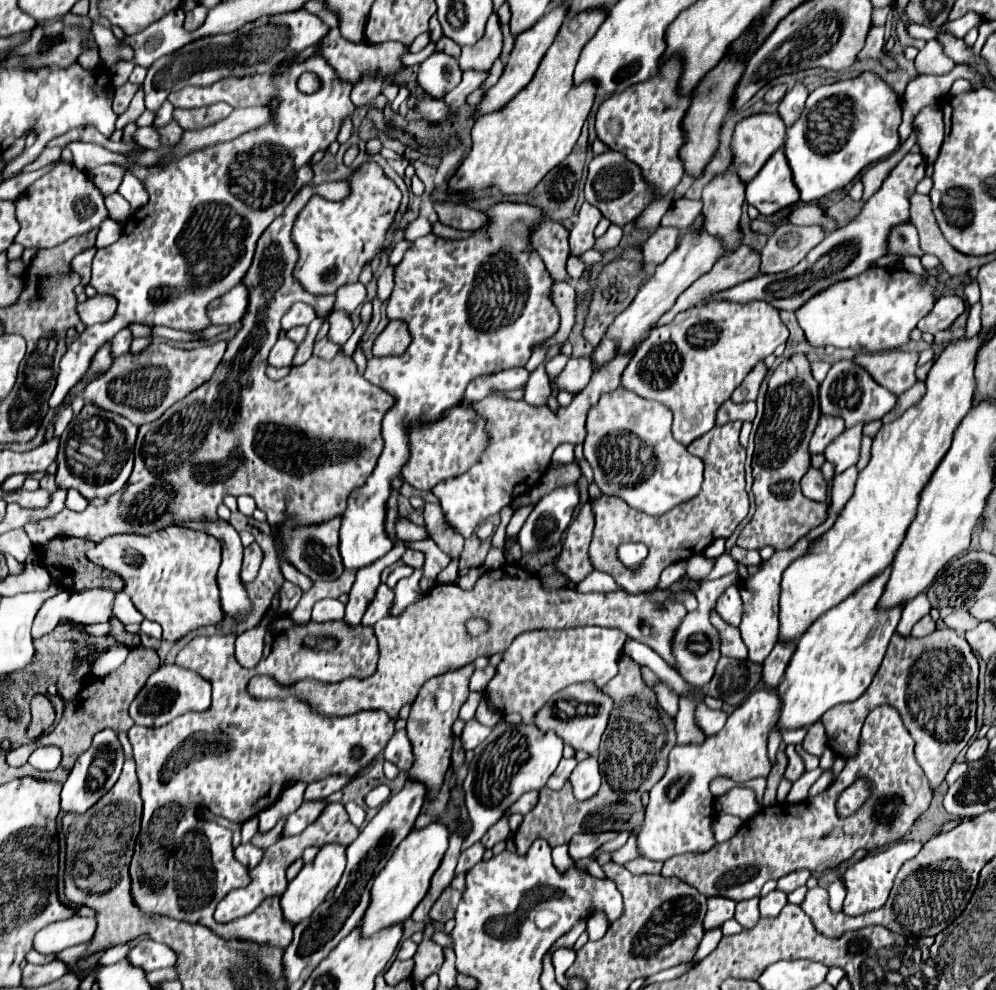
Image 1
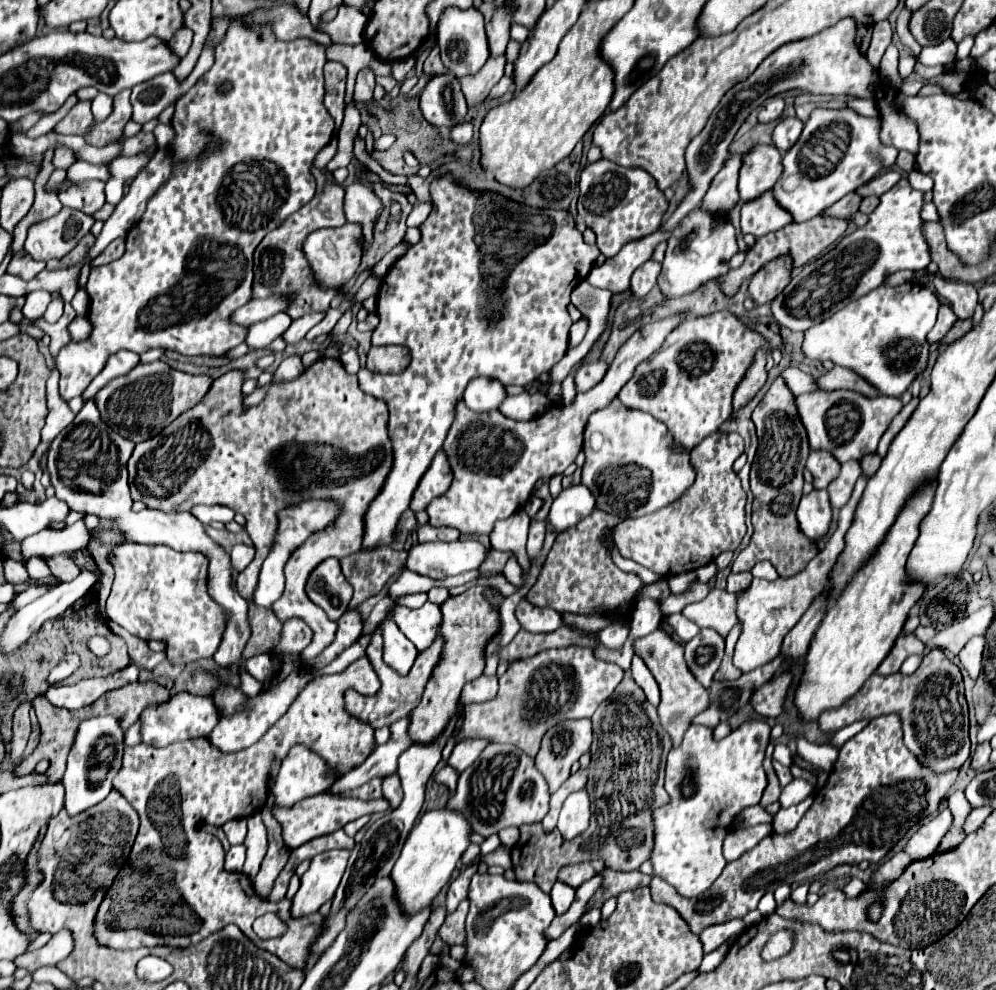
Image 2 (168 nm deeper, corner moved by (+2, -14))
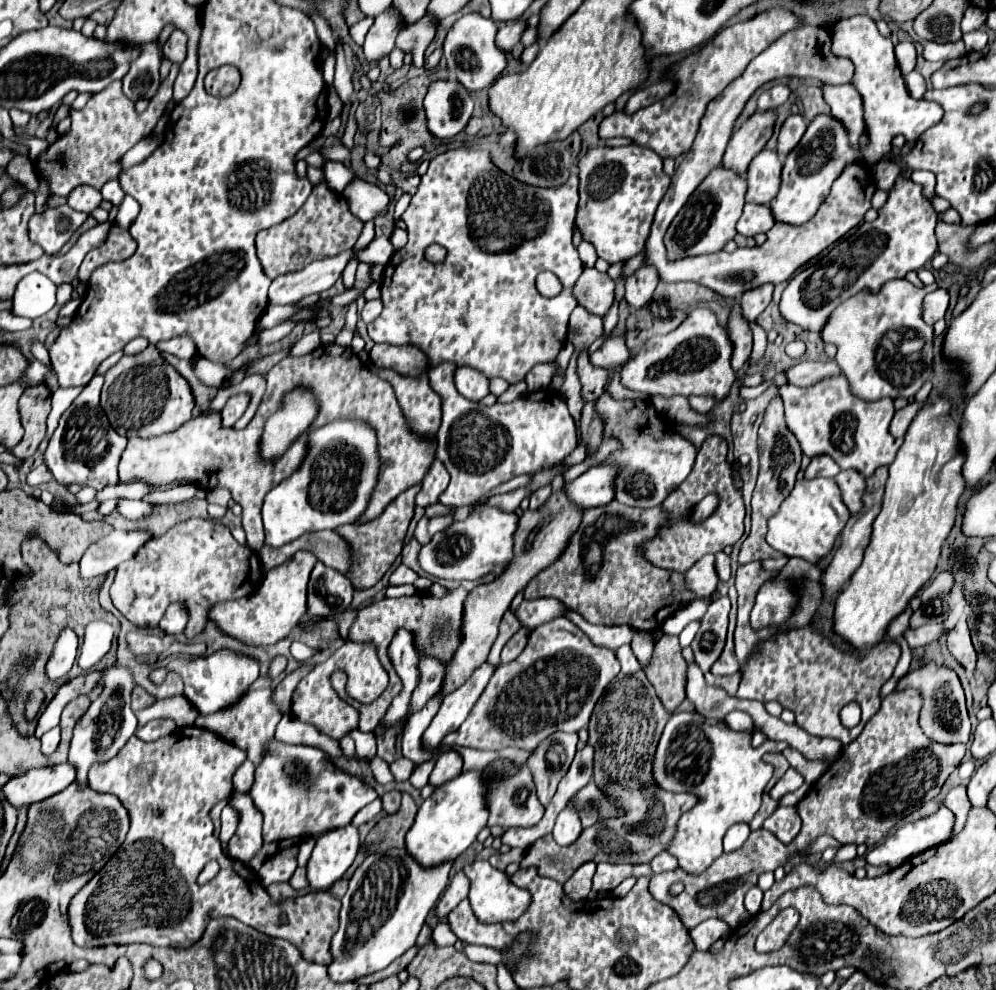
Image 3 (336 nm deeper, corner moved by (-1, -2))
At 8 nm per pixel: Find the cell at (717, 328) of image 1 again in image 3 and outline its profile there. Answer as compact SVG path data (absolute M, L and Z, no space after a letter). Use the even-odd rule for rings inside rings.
M697 308L689 314L689 318L673 332L665 336L653 336L647 340L641 350L623 366L621 382L629 390L645 392L645 394L661 394L661 396L715 396L717 402L721 402L737 374L733 368L729 368L731 358L731 342L725 328L717 324L717 318L707 308Z

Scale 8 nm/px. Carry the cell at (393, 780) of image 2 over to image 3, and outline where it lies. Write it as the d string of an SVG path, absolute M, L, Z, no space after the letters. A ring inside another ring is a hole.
M391 790L383 796L383 810L387 814L395 814L399 810L399 806L401 806L401 794L397 790Z

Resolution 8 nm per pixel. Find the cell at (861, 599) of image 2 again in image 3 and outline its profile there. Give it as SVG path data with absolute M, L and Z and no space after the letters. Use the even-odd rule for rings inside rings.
M931 392L889 466L883 508L873 522L871 544L835 604L833 628L855 648L879 644L889 622L905 610L909 598L931 578L941 546L953 528L957 500L965 490L965 482L963 474L959 474L963 466L957 438L959 422L951 416L951 410L951 400Z

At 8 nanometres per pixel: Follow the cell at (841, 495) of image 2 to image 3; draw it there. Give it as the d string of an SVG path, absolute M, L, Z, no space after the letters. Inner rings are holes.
M843 470L835 476L835 482L841 488L843 502L851 510L851 514L857 514L863 508L863 492L865 492L865 478L861 478L855 470Z

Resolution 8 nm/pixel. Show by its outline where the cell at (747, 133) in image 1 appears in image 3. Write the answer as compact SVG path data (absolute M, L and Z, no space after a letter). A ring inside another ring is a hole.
M761 150L747 170L747 196L749 204L769 204L779 192L781 184L781 158L775 150Z

